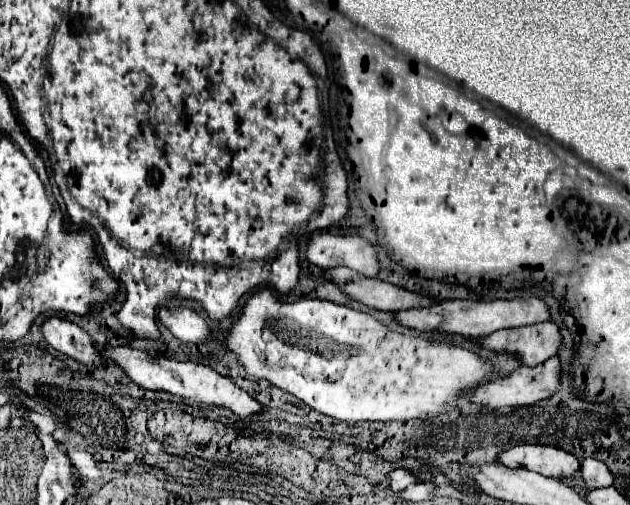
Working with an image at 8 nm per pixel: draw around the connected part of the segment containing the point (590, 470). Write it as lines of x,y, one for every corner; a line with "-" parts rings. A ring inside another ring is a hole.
584,458
580,462
580,476
588,488
606,488
612,486
612,472
604,462
596,458

